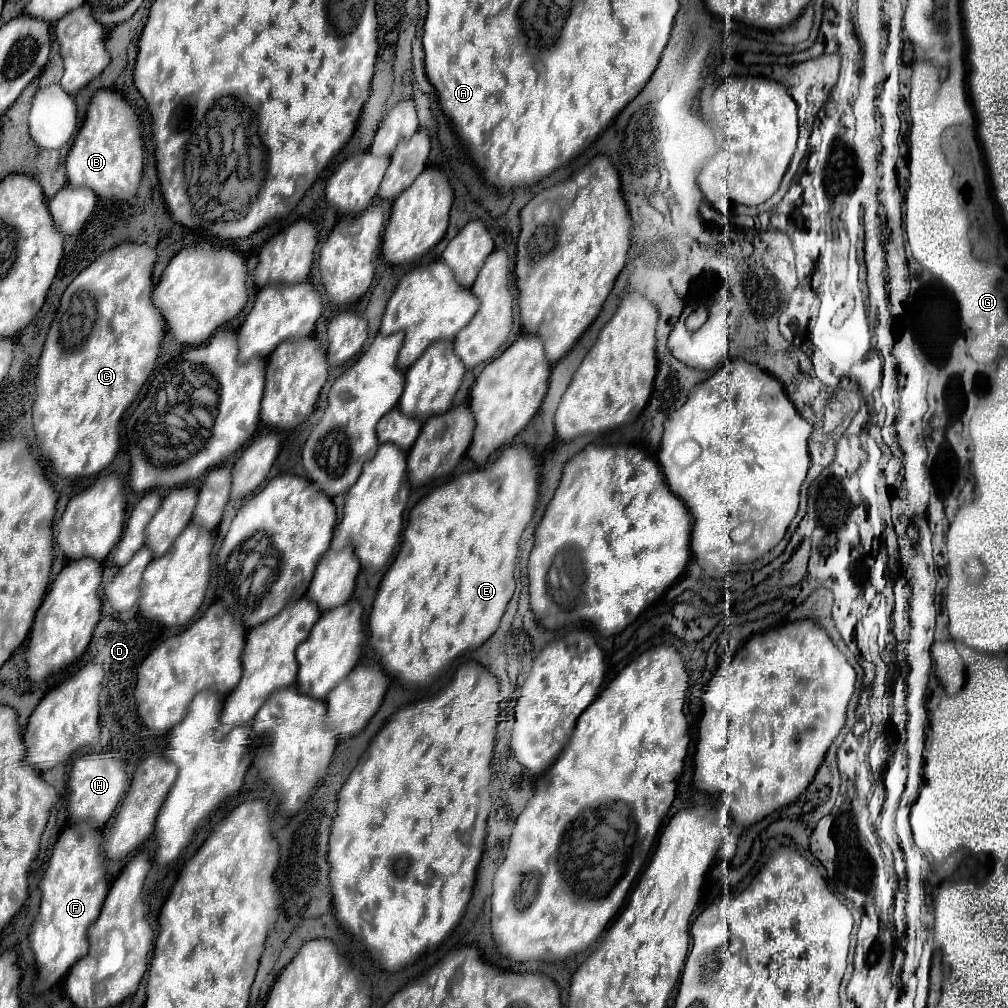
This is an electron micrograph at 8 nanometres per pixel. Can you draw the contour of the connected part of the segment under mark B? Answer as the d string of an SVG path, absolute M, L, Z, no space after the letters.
M99 89L95 93L65 167L71 187L89 187L97 197L119 201L137 195L143 175L143 141L135 111L119 93L109 89Z

